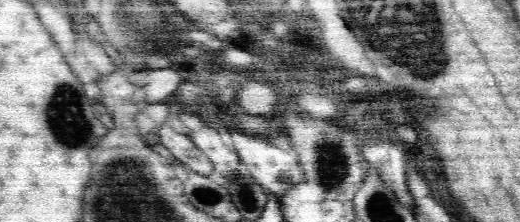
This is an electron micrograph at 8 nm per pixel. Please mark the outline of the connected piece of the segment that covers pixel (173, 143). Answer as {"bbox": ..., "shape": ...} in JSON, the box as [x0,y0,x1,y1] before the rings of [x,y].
{"bbox":[157,125,214,177],"shape":[[[163,125],[157,137],[161,140],[161,144],[171,150],[171,154],[191,168],[191,171],[207,177],[214,176],[214,164],[189,136]]]}

